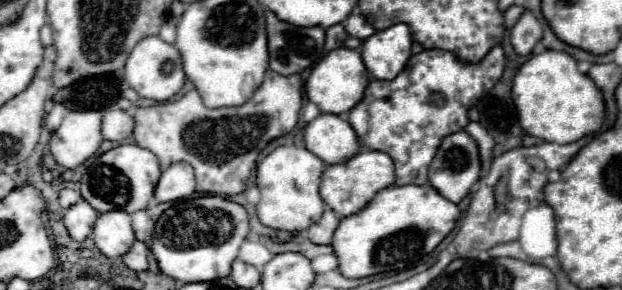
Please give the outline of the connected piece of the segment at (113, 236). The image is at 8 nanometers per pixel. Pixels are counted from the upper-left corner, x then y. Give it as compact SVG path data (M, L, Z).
M125 211L101 213L93 225L93 241L103 255L121 257L135 241L131 229L131 215Z

